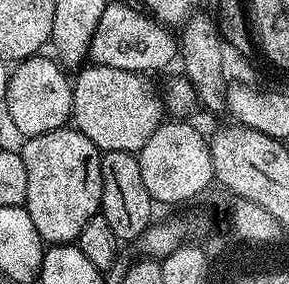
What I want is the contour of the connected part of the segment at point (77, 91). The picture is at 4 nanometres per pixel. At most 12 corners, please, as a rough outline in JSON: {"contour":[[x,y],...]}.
{"contour":[[87,65],[71,119],[104,151],[137,153],[161,122],[142,74]]}

